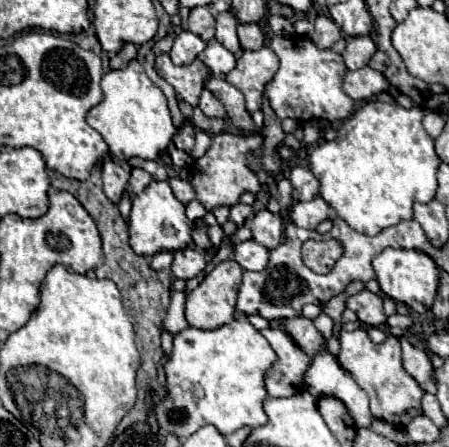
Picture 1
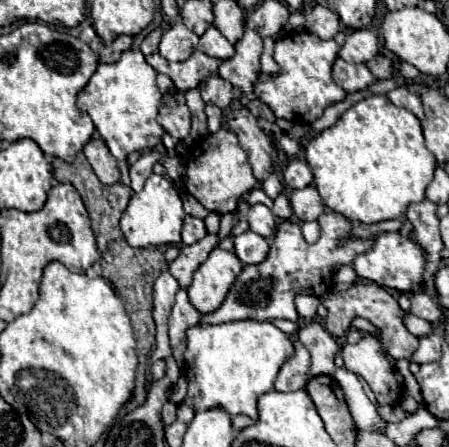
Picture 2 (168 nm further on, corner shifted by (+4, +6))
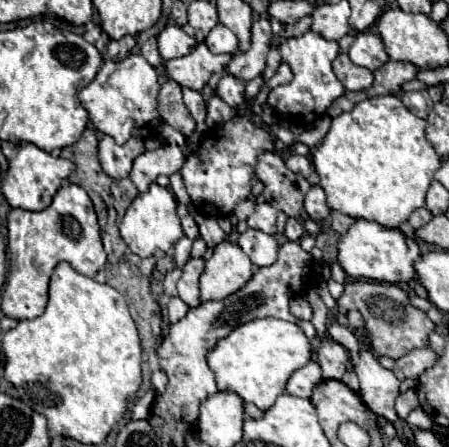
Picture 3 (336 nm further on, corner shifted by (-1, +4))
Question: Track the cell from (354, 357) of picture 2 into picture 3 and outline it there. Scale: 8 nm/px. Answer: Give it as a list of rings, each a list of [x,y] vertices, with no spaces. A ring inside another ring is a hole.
[[[361,351],[355,373],[359,377],[359,393],[367,407],[385,421],[395,423],[399,419],[395,413],[395,399],[401,383],[393,371],[381,367],[371,351]]]

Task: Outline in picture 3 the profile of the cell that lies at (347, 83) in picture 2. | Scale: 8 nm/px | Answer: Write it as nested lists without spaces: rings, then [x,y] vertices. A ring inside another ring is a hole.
[[[343,51],[335,57],[333,71],[347,91],[363,91],[363,89],[371,87],[371,83],[373,83],[373,73],[369,69],[363,69],[363,67],[357,67],[355,63],[351,63],[349,55]]]

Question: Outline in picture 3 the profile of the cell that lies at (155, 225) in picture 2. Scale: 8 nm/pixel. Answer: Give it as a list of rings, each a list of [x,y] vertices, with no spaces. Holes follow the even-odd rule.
[[[153,183],[147,193],[137,195],[125,213],[125,217],[119,225],[119,231],[121,231],[121,239],[127,243],[127,247],[139,257],[151,257],[157,251],[167,253],[183,237],[181,221],[177,219],[177,201],[171,195],[171,191]]]

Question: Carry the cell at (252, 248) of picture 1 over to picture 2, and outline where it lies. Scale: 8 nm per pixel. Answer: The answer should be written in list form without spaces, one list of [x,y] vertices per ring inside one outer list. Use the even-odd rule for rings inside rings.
[[[246,231],[238,237],[234,237],[234,253],[246,265],[264,261],[264,257],[268,255],[268,249],[270,249],[268,241],[254,231]]]

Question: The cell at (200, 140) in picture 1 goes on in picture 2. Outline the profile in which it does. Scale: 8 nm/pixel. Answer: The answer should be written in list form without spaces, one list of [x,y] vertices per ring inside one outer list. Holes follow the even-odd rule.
[[[206,107],[206,115],[208,115],[208,133],[216,133],[222,125],[222,111],[216,107]]]

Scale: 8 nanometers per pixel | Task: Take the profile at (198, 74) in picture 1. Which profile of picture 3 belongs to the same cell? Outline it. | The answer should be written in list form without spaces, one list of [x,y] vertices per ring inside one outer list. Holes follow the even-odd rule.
[[[199,43],[189,55],[165,61],[165,69],[171,75],[171,79],[175,79],[181,87],[201,91],[209,77],[217,69],[227,65],[227,61],[231,61],[231,55],[215,55],[207,49],[205,43]]]

